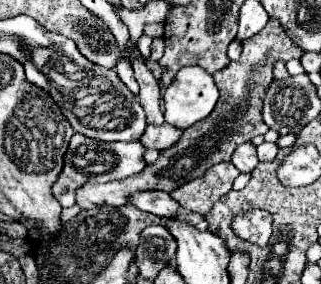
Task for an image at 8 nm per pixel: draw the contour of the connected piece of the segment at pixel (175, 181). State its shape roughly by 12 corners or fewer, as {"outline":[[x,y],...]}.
{"outline":[[276,19],[214,73],[220,99],[144,171],[76,191],[82,209],[124,205],[230,161],[264,135],[274,61],[298,59]]}

